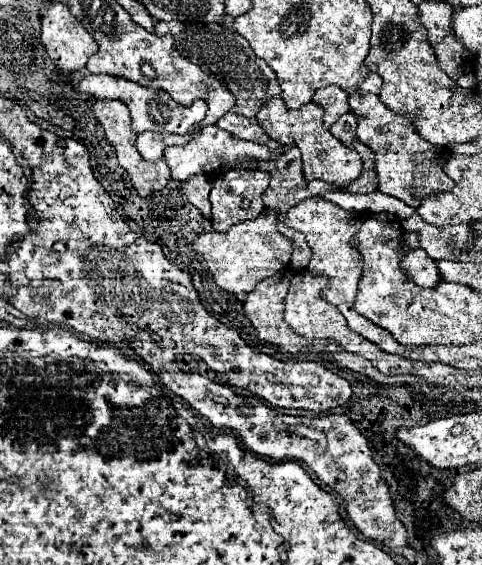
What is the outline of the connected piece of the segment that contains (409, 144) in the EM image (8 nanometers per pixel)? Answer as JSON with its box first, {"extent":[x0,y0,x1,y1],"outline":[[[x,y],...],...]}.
{"extent":[348,95,454,209],"outline":[[[352,95],[348,103],[350,103],[350,111],[360,111],[360,115],[364,115],[358,123],[356,137],[364,145],[368,145],[376,155],[374,167],[378,173],[380,193],[396,197],[406,205],[418,209],[424,197],[438,195],[454,187],[454,183],[442,169],[450,157],[450,149],[424,141],[414,131],[412,123],[402,115],[392,115],[392,111],[388,111],[384,103],[380,103],[378,95]]]}

